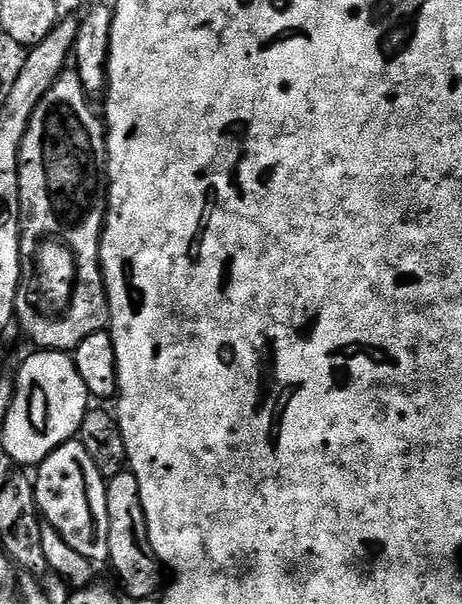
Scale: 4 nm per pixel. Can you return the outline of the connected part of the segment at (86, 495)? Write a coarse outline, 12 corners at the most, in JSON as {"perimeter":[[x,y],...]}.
{"perimeter":[[82,442],[33,478],[46,525],[90,562],[109,559],[107,483]]}

